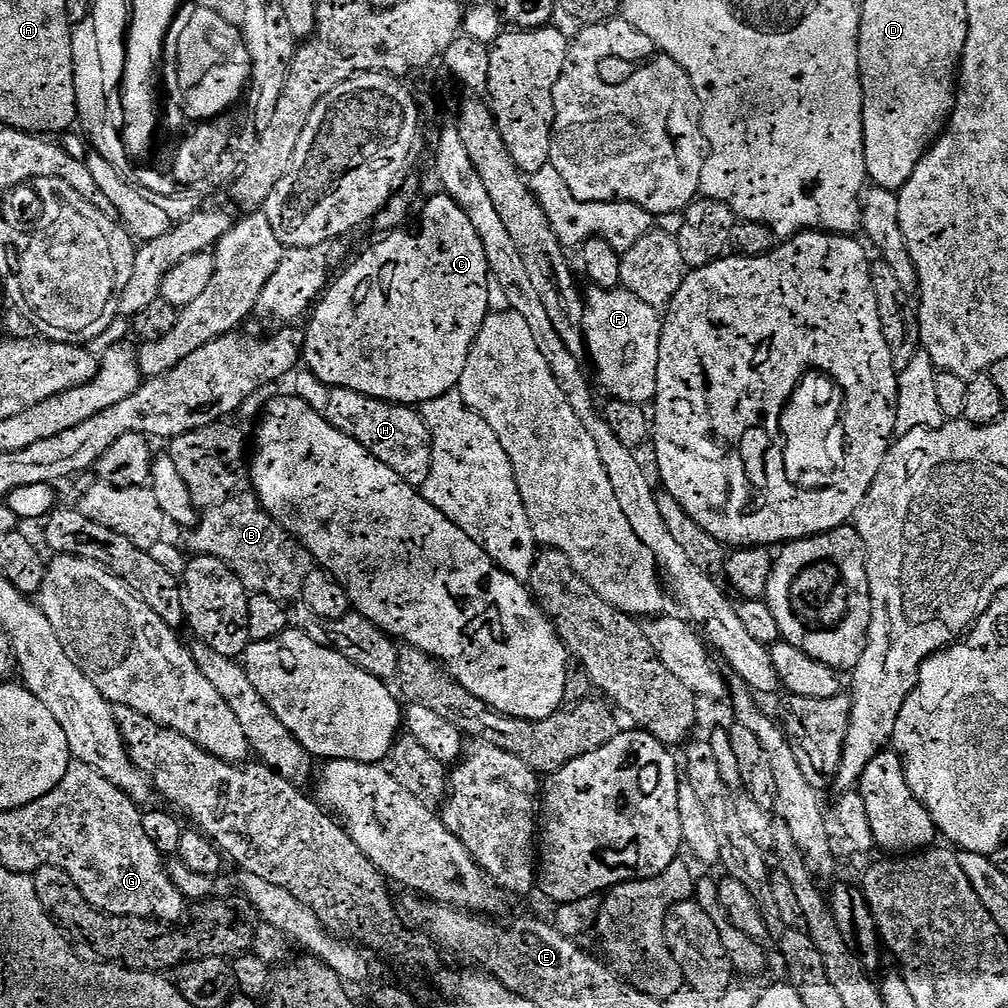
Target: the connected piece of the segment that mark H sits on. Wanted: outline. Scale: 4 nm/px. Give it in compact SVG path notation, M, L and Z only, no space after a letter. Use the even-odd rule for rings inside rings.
M353 388L328 389L328 406L321 415L338 430L352 436L370 455L378 458L390 470L397 472L404 482L422 486L430 474L434 441L430 426L415 407L398 404L391 400L374 400L363 396Z

